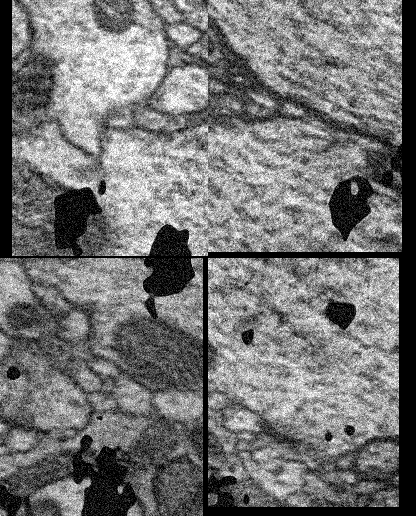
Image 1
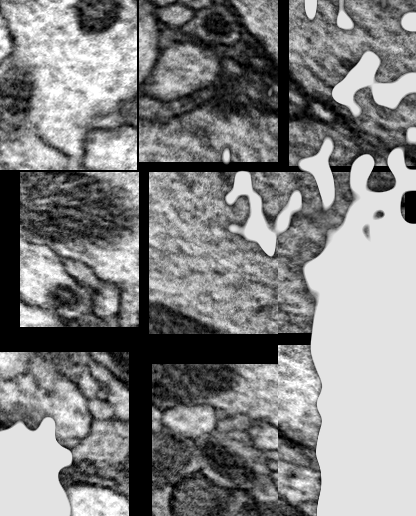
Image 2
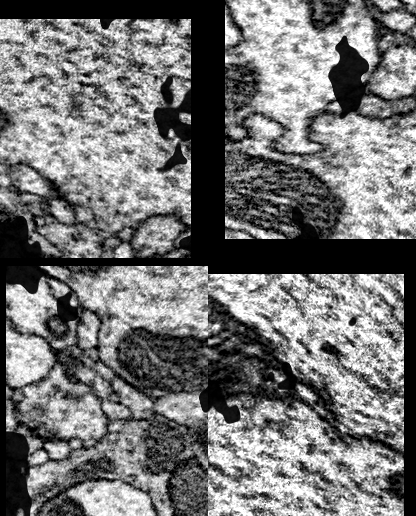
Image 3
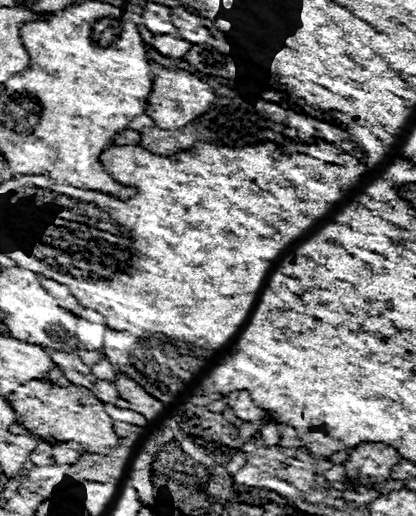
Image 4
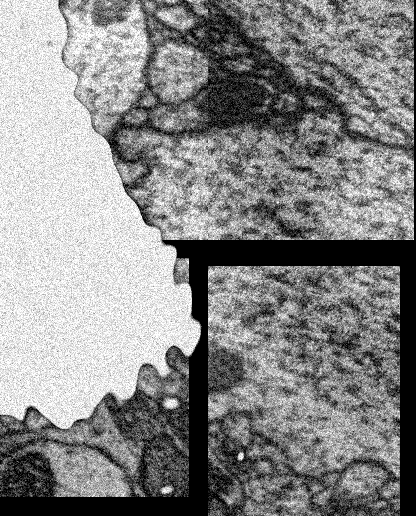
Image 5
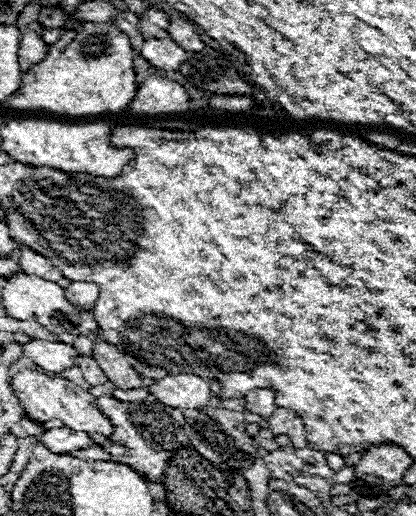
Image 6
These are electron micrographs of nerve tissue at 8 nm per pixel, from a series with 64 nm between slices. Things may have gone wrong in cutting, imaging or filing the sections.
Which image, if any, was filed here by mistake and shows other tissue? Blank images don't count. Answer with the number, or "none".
none

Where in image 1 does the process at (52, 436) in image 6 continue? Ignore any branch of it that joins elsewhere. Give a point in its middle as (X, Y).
(20, 440)

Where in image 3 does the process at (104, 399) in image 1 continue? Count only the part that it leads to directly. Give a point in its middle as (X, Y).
(113, 411)

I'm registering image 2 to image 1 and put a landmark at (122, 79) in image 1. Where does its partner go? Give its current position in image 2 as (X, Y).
(107, 77)

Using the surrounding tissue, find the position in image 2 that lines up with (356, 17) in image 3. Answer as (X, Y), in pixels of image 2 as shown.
(130, 22)

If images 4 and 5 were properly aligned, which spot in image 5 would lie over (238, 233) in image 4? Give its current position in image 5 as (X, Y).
(221, 206)

